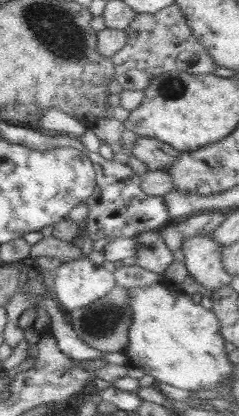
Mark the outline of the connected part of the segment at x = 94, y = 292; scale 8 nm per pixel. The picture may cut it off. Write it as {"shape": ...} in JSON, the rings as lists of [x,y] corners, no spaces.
{"shape":[[[88,257],[64,261],[54,272],[54,295],[57,303],[65,309],[66,313],[74,309],[86,307],[105,295],[108,295],[117,285],[113,273],[104,266],[94,264]]]}

